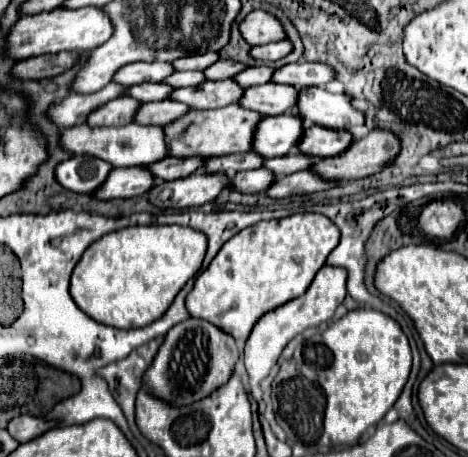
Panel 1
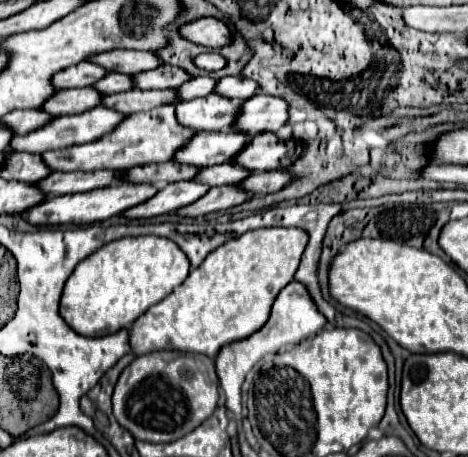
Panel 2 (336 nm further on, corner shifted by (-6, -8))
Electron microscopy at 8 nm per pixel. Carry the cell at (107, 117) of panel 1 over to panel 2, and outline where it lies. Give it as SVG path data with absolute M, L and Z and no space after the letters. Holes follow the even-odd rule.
M15 110L7 114L1 122L7 124L15 134L25 136L27 132L33 132L35 128L43 128L43 124L49 124L51 120L55 120L55 116L43 110Z

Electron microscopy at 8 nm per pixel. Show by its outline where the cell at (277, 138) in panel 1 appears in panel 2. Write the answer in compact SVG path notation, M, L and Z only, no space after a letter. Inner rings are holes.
M237 128L219 132L199 132L185 148L175 154L175 162L195 166L215 166L231 162L247 144L249 136Z

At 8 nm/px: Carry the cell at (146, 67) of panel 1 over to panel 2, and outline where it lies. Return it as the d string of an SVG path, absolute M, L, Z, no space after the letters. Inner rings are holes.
M81 62L77 66L71 66L59 74L53 76L53 84L57 88L85 88L93 86L95 80L107 76L105 68L99 68L95 62Z

